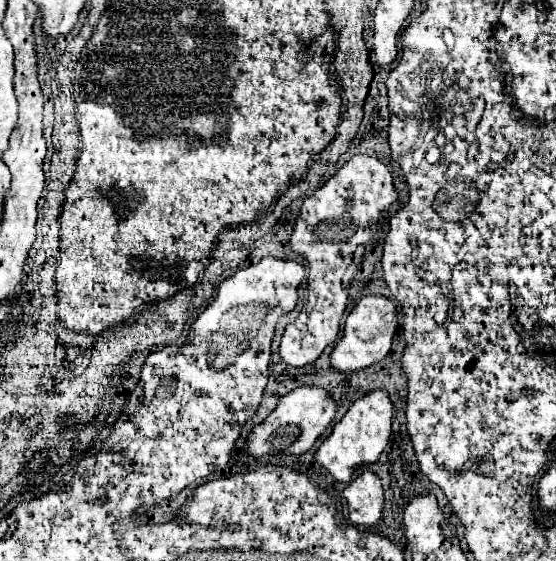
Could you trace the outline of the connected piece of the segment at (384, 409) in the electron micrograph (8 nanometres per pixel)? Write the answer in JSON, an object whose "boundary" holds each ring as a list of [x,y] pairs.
{"boundary":[[[376,389],[372,393],[368,393],[366,397],[354,401],[348,409],[348,413],[332,427],[332,433],[322,441],[322,445],[316,451],[316,461],[330,471],[330,475],[336,481],[352,481],[352,477],[356,475],[358,469],[362,469],[364,465],[376,463],[380,453],[384,451],[390,431],[392,431],[392,413],[394,407],[388,399],[388,391],[384,389]]]}

